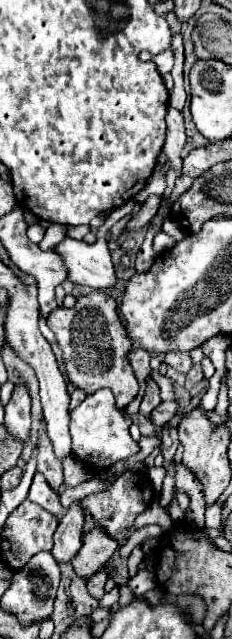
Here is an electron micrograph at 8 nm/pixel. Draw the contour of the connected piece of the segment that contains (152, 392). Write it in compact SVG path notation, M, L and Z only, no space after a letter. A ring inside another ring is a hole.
M147 378L145 384L147 384L147 388L145 388L145 394L143 394L141 410L139 410L139 412L141 412L143 416L149 416L149 412L161 402L161 398L159 398L159 386L157 386L157 382L155 382L153 378Z

